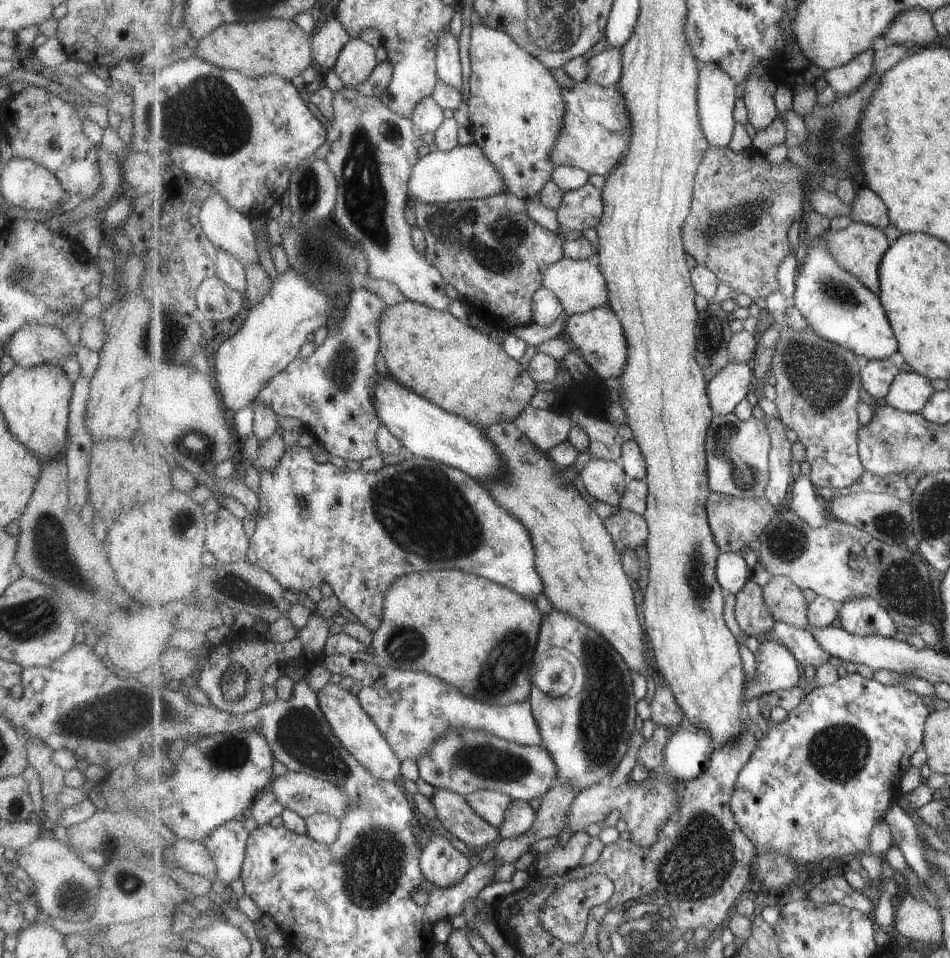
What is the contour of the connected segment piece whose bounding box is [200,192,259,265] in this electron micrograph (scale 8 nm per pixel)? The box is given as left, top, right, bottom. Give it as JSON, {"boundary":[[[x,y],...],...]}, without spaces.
{"boundary":[[[219,192],[206,200],[200,219],[207,236],[217,247],[230,252],[243,264],[259,263],[253,220],[232,207]]]}

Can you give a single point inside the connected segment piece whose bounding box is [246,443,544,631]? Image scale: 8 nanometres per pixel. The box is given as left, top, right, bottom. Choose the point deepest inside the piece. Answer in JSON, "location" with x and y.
{"location":[359,531]}

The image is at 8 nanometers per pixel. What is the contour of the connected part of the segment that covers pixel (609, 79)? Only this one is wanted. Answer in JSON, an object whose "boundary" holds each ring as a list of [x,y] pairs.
{"boundary":[[[608,46],[587,61],[590,70],[585,80],[604,87],[616,85],[623,76],[622,58],[622,47]]]}

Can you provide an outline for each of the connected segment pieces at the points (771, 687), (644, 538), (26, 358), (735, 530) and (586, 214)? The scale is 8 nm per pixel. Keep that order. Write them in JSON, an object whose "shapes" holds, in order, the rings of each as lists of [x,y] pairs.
{"shapes":[[[[779,641],[760,643],[755,655],[756,671],[746,680],[746,701],[778,690],[789,690],[798,686],[802,666],[789,648]]],[[[619,506],[616,513],[604,519],[605,526],[614,538],[617,550],[626,550],[646,546],[650,537],[650,526],[644,515]]],[[[25,323],[20,326],[5,342],[5,352],[11,357],[15,365],[22,367],[37,366],[43,363],[59,365],[67,356],[73,353],[76,348],[69,344],[61,329],[53,324]]],[[[712,492],[708,498],[707,508],[715,540],[723,553],[739,553],[751,546],[755,540],[760,541],[767,525],[777,516],[776,506],[766,496],[743,499]]],[[[587,183],[581,188],[565,193],[558,208],[558,219],[563,232],[591,230],[599,226],[604,213],[602,189]]]]}

